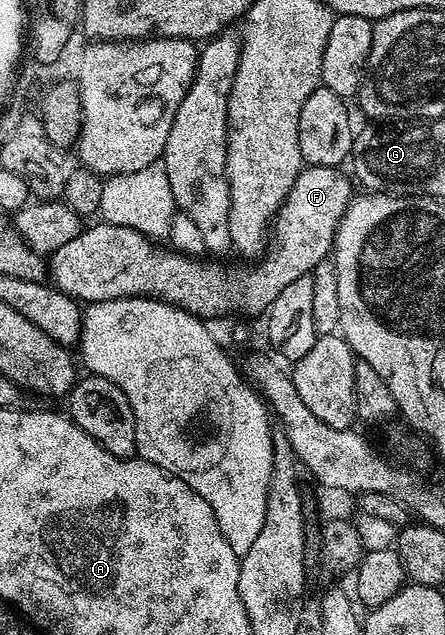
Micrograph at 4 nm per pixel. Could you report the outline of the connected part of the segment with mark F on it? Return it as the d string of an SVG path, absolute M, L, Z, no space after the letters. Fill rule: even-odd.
M305 165L301 169L300 175L290 188L290 192L286 196L283 204L278 208L276 217L272 219L270 227L270 237L266 242L266 249L262 257L255 264L240 264L244 266L236 266L227 274L222 267L219 266L219 261L208 260L212 262L200 262L199 257L179 254L177 250L169 248L164 244L157 244L147 234L138 232L134 228L126 228L125 226L110 226L107 224L99 224L100 226L92 226L81 229L78 236L74 236L74 240L69 240L67 244L62 244L62 248L58 248L50 255L50 282L57 290L63 294L68 294L69 297L75 298L81 304L91 304L93 302L105 302L106 300L114 300L115 298L158 298L161 302L169 302L171 306L182 308L186 312L190 312L193 316L200 320L209 320L208 318L220 318L223 314L260 314L263 315L270 308L270 304L274 304L274 300L278 296L278 292L282 292L282 288L286 288L286 284L290 284L294 280L298 280L302 276L311 274L312 270L318 263L327 259L332 254L332 241L336 238L336 229L342 220L342 216L346 212L346 208L351 204L354 197L354 182L347 173L343 174L343 169L334 166L310 166Z

